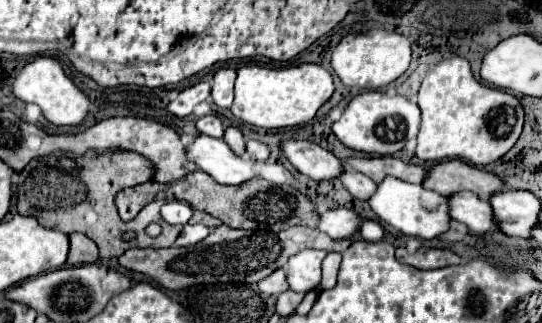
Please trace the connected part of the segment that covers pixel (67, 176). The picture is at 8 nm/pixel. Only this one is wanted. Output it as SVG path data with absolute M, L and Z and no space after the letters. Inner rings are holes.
M59 154L31 160L25 166L25 170L19 172L17 212L23 216L37 218L37 222L45 228L59 230L63 234L81 232L89 236L99 246L99 254L103 260L119 258L129 248L169 248L175 244L175 238L179 236L183 226L169 226L161 218L160 208L166 200L162 200L161 203L155 201L149 203L131 222L121 222L115 210L115 194L119 190L143 184L151 178L153 170L149 162L143 162L139 154L107 154L103 158L87 154L85 158L73 158L73 160L75 168L71 170L59 166ZM151 222L157 222L163 228L163 232L157 238L149 238L145 234L145 228ZM127 230L133 230L137 238L131 242L123 242L121 236Z

